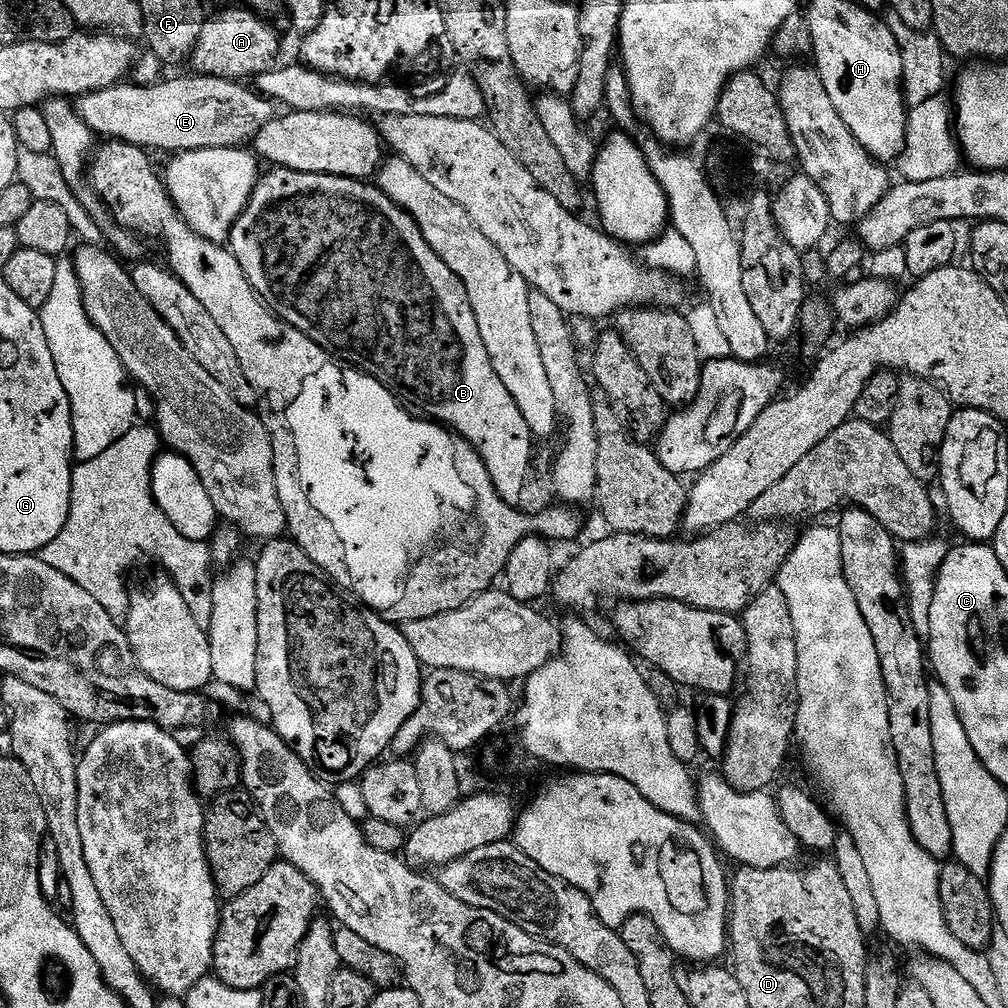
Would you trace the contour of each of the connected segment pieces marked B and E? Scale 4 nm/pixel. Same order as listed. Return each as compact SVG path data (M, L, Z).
M273 167L271 171L269 176L268 173L261 175L256 189L252 191L248 207L237 218L230 237L230 250L234 254L234 258L238 258L238 266L242 266L252 289L281 320L298 329L302 334L308 335L333 357L347 362L357 370L366 370L367 375L373 376L379 384L383 384L405 405L411 406L413 409L421 408L424 411L421 413L425 417L447 426L464 439L484 460L500 497L508 504L519 505L521 503L519 500L524 496L524 483L528 480L528 467L532 464L534 437L530 426L526 426L526 418L522 416L522 410L518 410L518 402L512 397L510 390L506 390L506 386L502 386L502 378L498 378L498 374L490 362L490 354L482 342L482 334L478 330L478 322L474 318L472 303L466 294L466 286L460 281L458 274L454 274L454 270L450 270L450 266L446 266L446 262L442 262L442 258L438 258L438 254L428 245L412 215L402 211L389 196L380 191L379 187L363 180L348 180L345 176L295 172L289 168L278 167Z
M191 75L149 86L121 82L113 88L86 92L75 101L74 111L97 137L108 136L104 138L109 141L120 140L145 150L157 148L167 154L203 148L238 148L255 141L266 122L272 120L273 101L251 87L235 80Z

